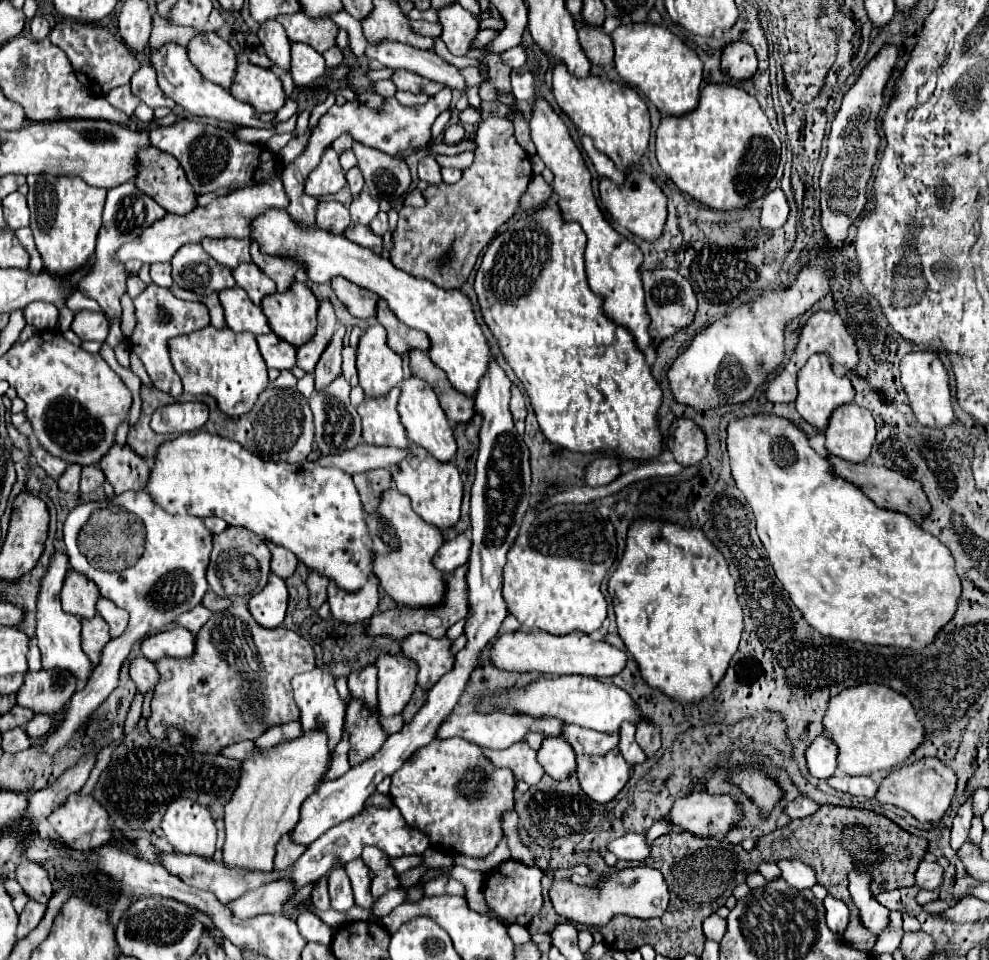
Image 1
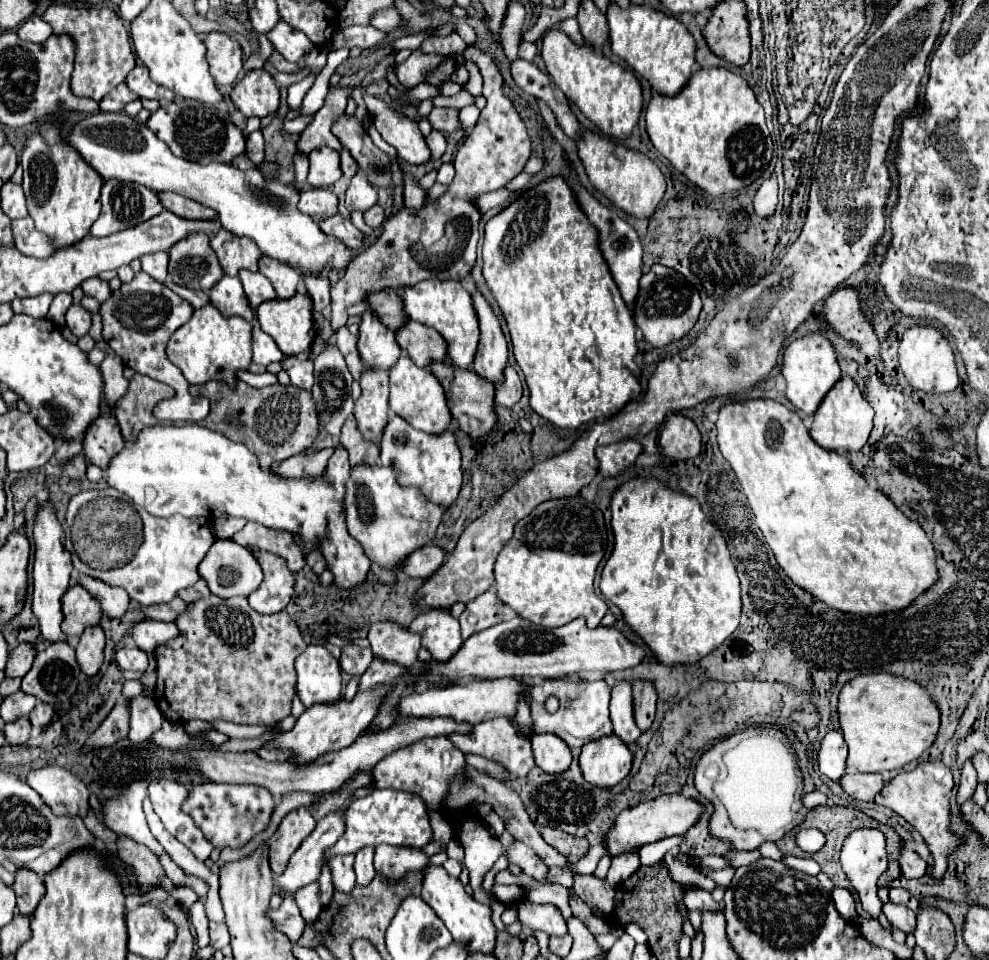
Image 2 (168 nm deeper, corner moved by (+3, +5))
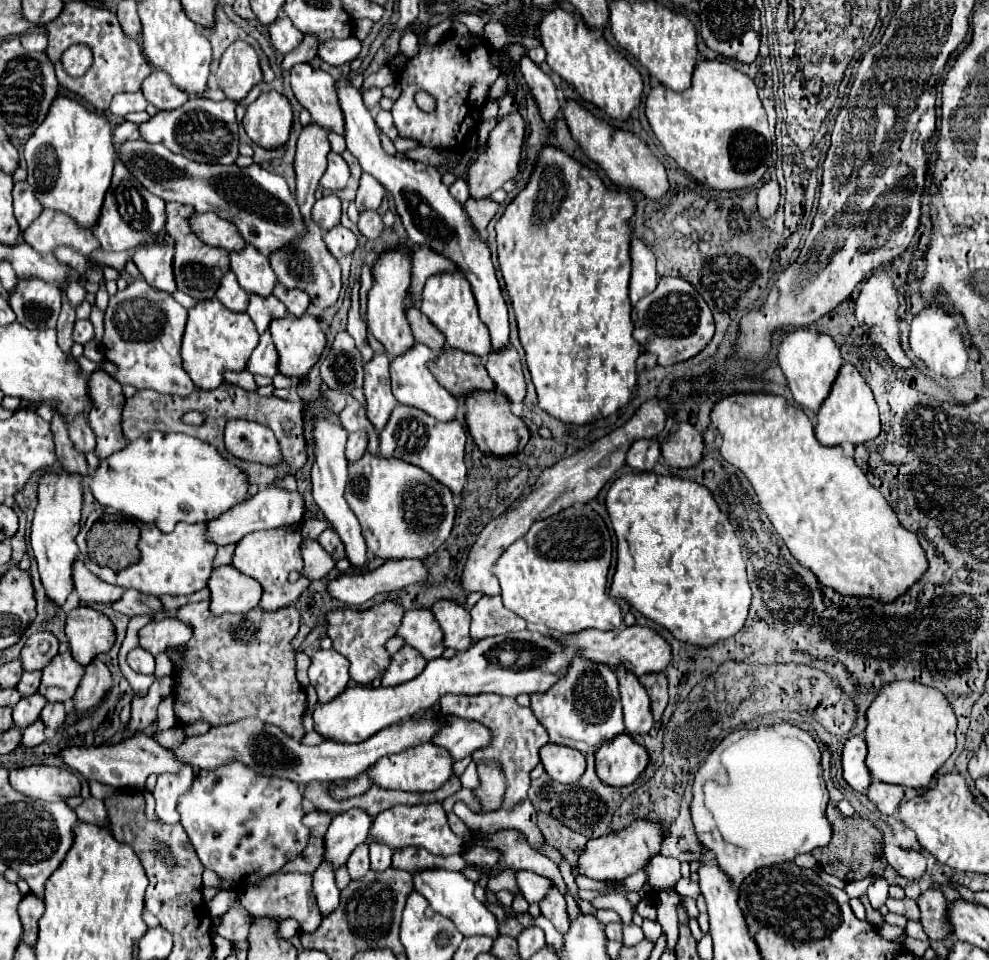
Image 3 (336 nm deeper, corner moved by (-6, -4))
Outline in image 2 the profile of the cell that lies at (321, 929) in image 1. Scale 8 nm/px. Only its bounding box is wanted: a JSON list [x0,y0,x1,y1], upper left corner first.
[295,883,321,925]

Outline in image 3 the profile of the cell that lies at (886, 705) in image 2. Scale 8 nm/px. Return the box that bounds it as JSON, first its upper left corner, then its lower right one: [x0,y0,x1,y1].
[866,682,956,788]

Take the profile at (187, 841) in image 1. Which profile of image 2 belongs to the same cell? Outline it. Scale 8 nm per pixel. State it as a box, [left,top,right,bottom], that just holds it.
[149,781,213,861]

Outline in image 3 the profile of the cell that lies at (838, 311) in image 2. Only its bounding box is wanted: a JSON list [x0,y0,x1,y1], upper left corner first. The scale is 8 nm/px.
[856,268,914,368]

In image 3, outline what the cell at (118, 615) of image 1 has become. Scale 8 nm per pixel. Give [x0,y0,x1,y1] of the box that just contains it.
[72,558,124,602]

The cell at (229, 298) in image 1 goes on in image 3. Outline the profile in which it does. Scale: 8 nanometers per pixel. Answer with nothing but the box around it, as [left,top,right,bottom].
[216,270,248,312]

